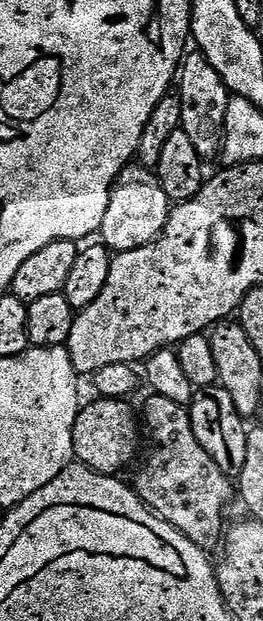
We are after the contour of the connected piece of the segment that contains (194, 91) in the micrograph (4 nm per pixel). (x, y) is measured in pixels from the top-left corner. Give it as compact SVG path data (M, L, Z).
M198 51L191 52L184 60L178 81L180 100L183 109L181 126L186 128L200 159L210 165L224 154L227 115L229 111L231 91L225 85L221 74L211 65L204 55Z

